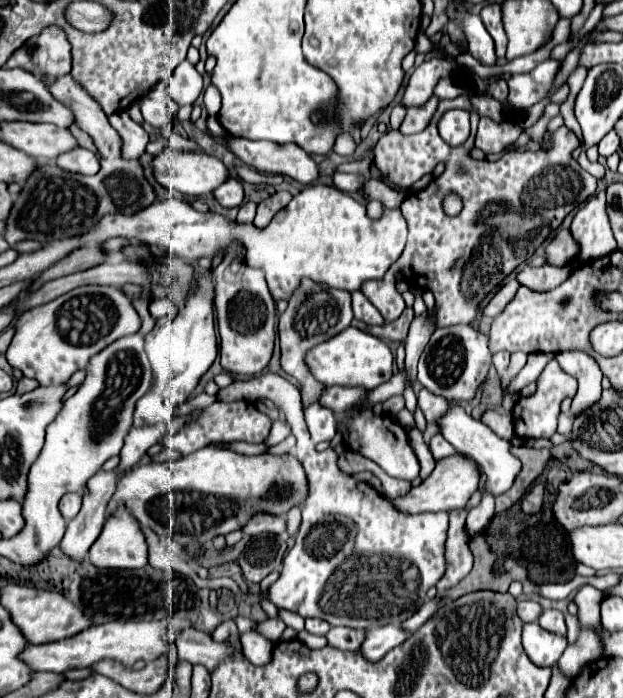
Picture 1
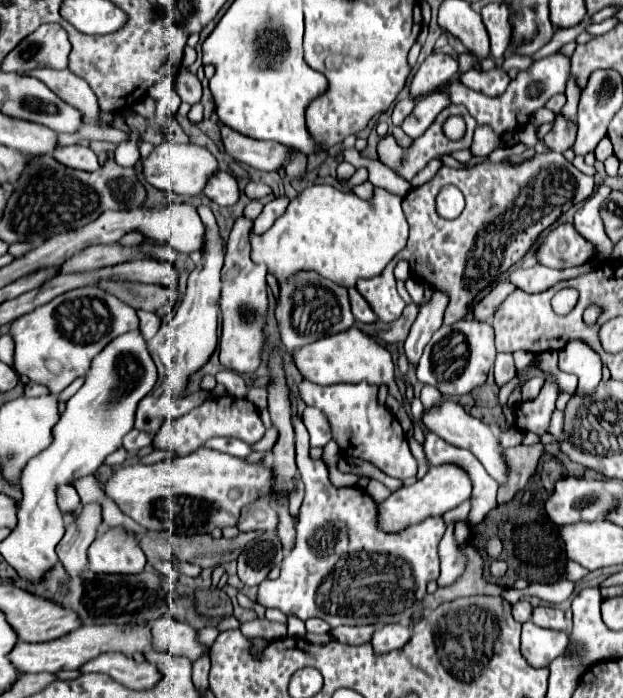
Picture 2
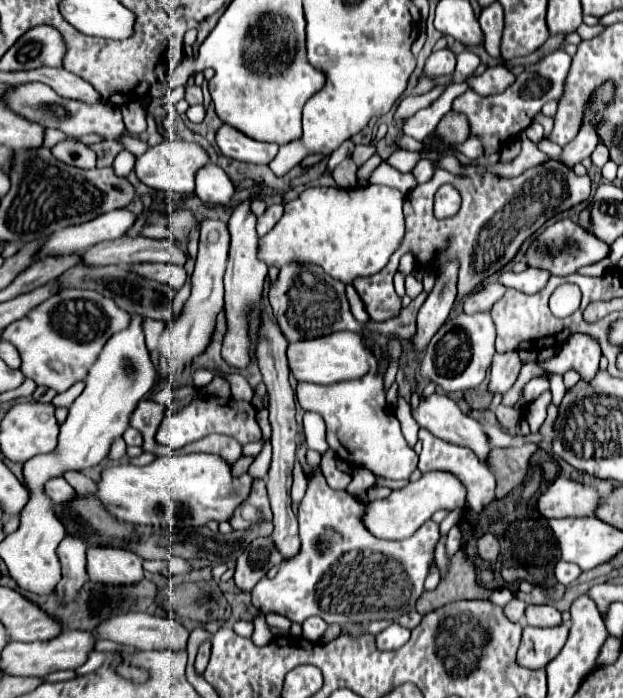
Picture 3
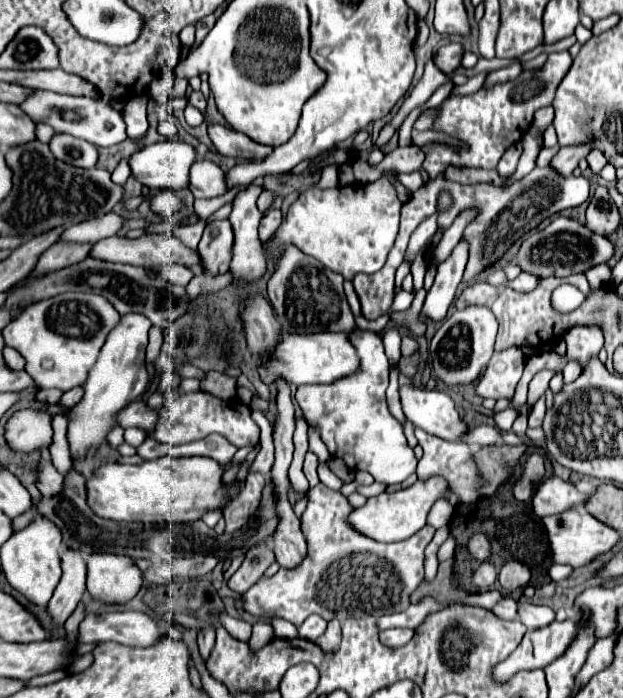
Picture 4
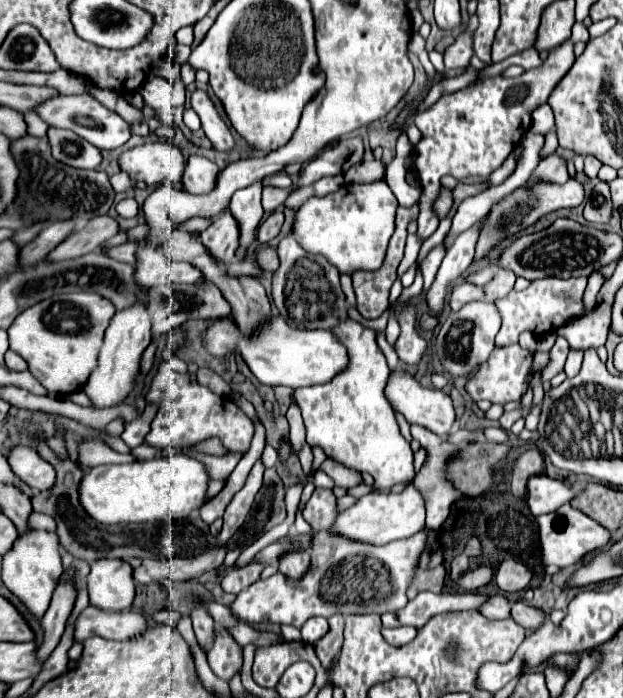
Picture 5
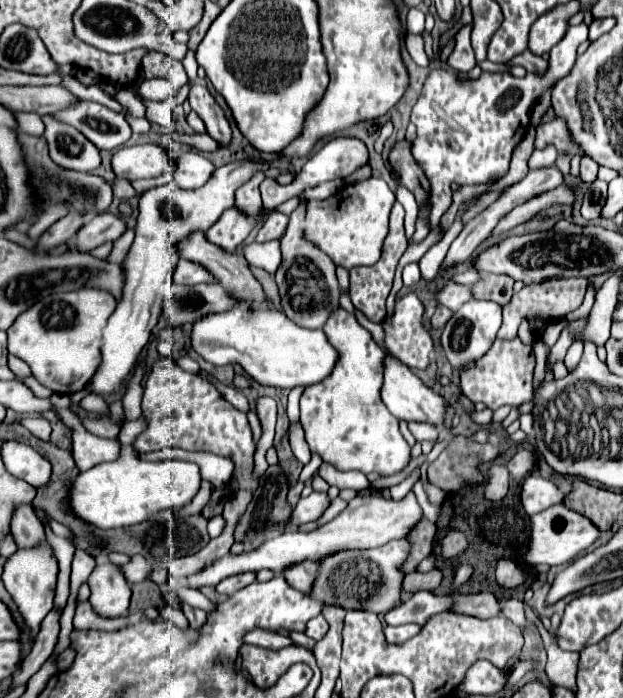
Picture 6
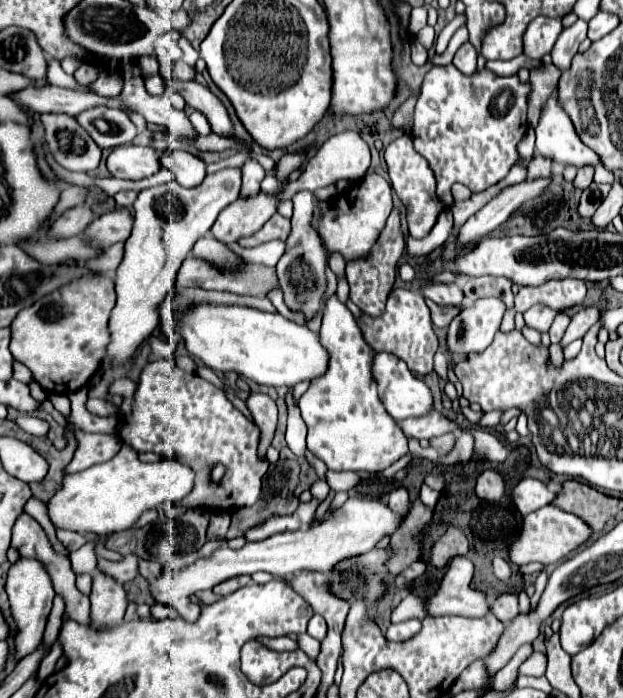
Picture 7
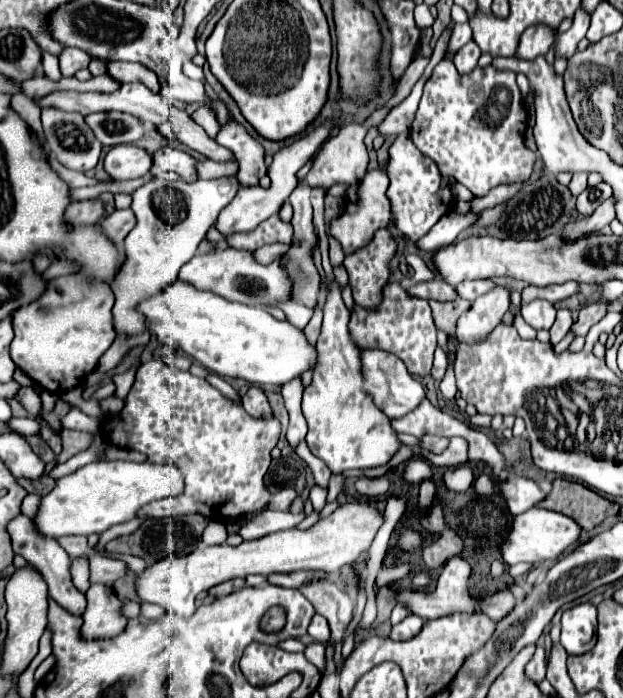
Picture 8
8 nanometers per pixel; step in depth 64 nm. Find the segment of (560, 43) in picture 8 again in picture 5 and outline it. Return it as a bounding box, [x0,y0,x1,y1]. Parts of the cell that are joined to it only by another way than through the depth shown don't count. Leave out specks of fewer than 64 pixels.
[416,24,588,240]

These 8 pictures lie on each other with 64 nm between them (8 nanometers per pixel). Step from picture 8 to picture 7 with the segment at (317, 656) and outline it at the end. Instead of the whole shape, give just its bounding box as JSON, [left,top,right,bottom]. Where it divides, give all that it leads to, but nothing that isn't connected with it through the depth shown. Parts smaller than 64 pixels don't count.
[296,634,320,658]

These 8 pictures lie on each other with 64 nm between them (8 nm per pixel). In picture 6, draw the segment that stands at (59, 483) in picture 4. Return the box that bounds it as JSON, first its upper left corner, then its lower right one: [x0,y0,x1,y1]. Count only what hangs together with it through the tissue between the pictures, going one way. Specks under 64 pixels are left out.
[2,440,50,488]

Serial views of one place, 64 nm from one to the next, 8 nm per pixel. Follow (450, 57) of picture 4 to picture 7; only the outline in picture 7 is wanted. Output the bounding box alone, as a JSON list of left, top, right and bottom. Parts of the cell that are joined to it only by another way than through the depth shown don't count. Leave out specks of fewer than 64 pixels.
[452,42,476,74]

